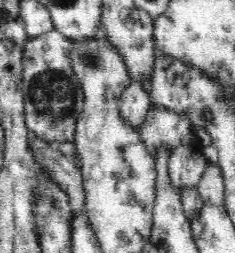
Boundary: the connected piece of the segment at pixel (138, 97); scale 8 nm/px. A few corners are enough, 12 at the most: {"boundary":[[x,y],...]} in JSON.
{"boundary":[[132,83],[119,101],[129,127],[140,127],[153,102]]}

